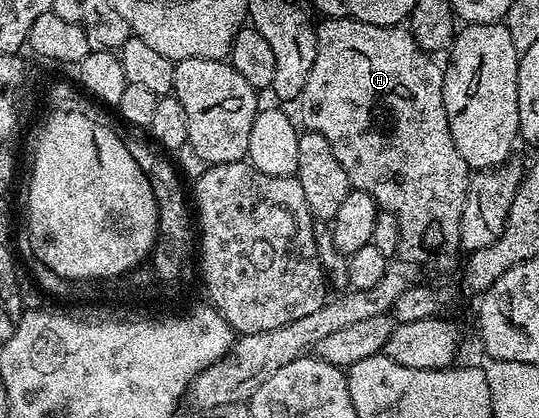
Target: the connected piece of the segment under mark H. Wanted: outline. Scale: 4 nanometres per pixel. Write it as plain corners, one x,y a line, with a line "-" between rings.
326,18
317,25
318,41
316,42
316,62
312,62
312,70
308,70
308,82
304,82
304,90
300,97
302,104
302,120
314,132
319,132
326,139
325,147
334,156
336,162
344,170
351,189
370,194
381,211
392,214
400,226
400,242
398,256
410,264
426,264
433,256
454,256
462,248
460,228
464,214
464,202
468,194
472,169
460,158
460,150
456,150
456,142
452,142
452,134
448,130
448,114
444,110
444,68
437,64
431,53
425,52
414,40
409,27
372,26
359,20
336,20

